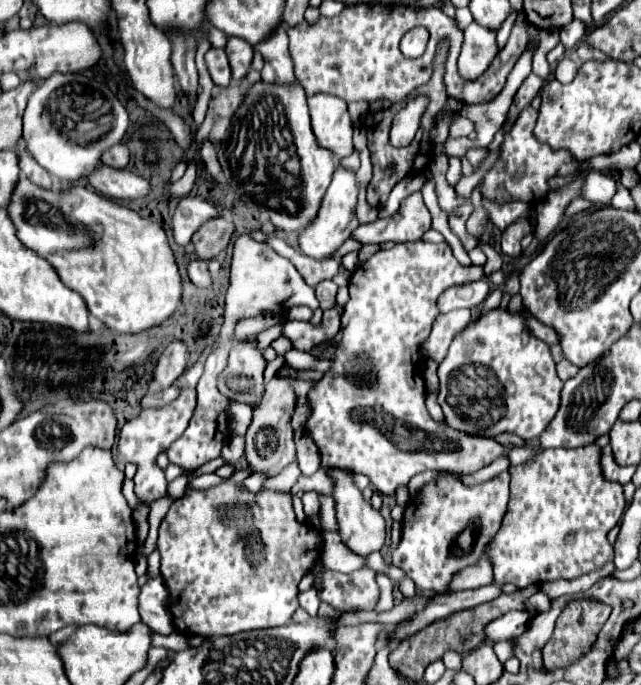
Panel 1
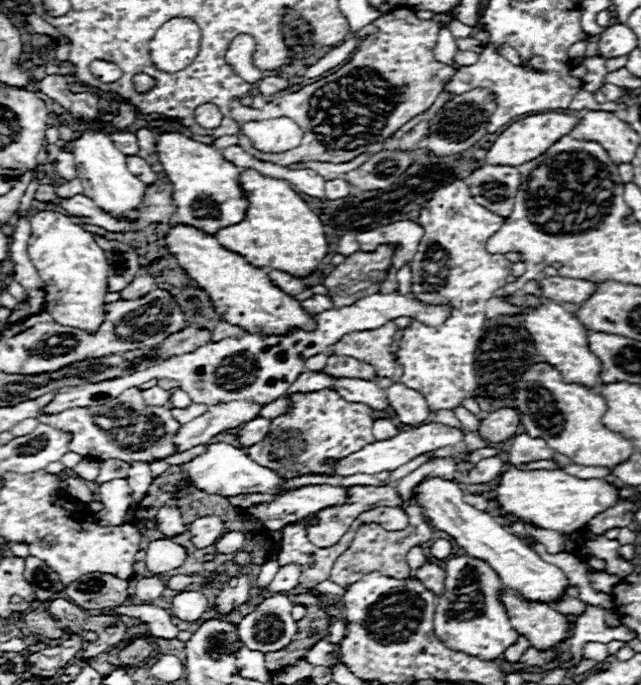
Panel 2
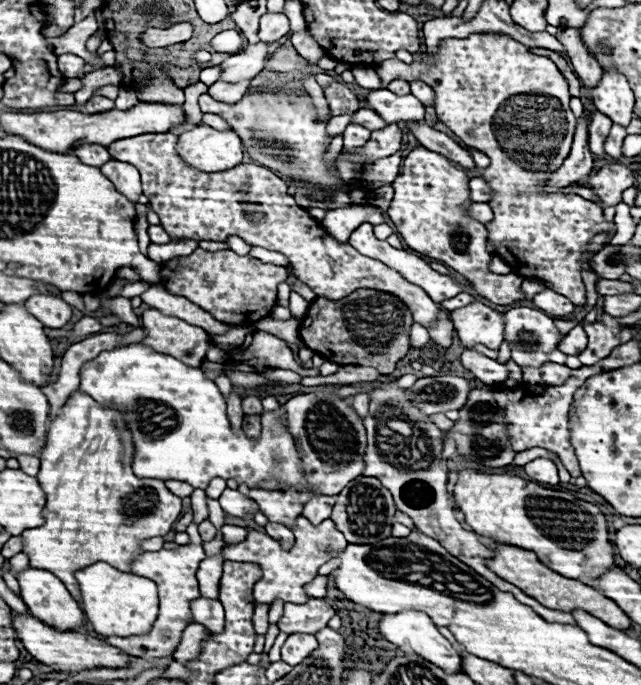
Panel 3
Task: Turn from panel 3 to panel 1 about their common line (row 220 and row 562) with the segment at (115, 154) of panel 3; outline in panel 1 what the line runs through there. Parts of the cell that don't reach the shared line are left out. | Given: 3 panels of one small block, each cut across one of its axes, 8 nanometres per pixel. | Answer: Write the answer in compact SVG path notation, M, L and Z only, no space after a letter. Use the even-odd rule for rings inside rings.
M222 482L222 484L218 484L218 486L212 486L212 488L208 488L208 490L186 490L186 494L182 496L182 498L178 498L174 504L172 504L172 508L168 510L168 514L166 514L166 518L162 520L162 524L160 524L160 534L158 534L158 552L160 552L160 556L162 556L162 562L164 564L160 564L160 572L164 572L164 582L166 582L166 586L168 586L168 590L170 590L170 612L172 612L172 616L174 616L174 626L176 626L176 630L180 632L180 622L184 622L184 632L188 634L188 636L224 636L224 634L238 634L238 632L244 632L244 630L254 630L254 628L272 628L272 626L284 626L290 618L292 618L292 614L296 612L296 608L298 608L298 582L300 582L300 578L306 574L306 572L310 572L312 568L314 568L314 564L316 564L316 558L314 558L314 554L316 554L316 550L320 550L320 548L314 548L314 536L320 536L320 532L316 530L316 528L312 528L310 524L302 524L302 522L298 522L296 520L296 514L294 514L294 510L292 510L292 500L290 500L290 494L278 494L278 492L262 492L262 494L252 494L252 492L248 492L244 486L240 486L240 484L232 484L232 482Z

